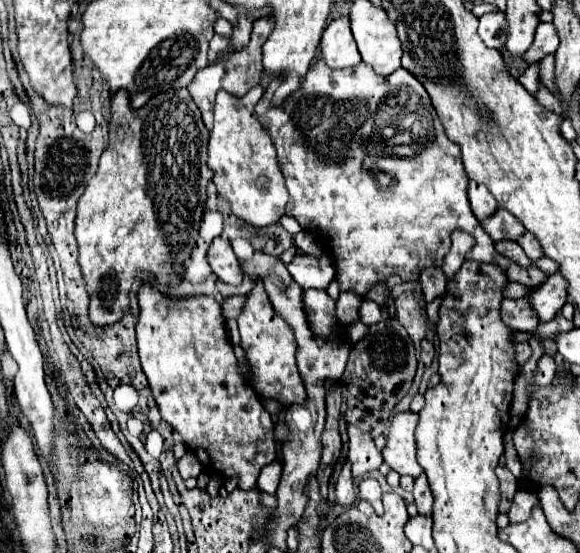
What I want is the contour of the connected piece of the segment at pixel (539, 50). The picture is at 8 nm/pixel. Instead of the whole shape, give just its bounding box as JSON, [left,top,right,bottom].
[523,24,559,64]

